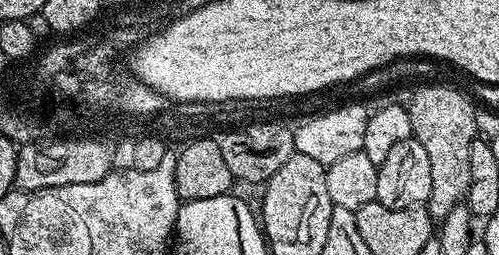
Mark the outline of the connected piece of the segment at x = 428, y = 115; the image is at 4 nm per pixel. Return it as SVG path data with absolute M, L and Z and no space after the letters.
M427 82L415 87L408 101L412 136L424 146L432 166L432 192L428 211L435 221L441 222L454 207L463 201L470 185L468 150L479 135L475 101L458 88L449 88L443 82Z

